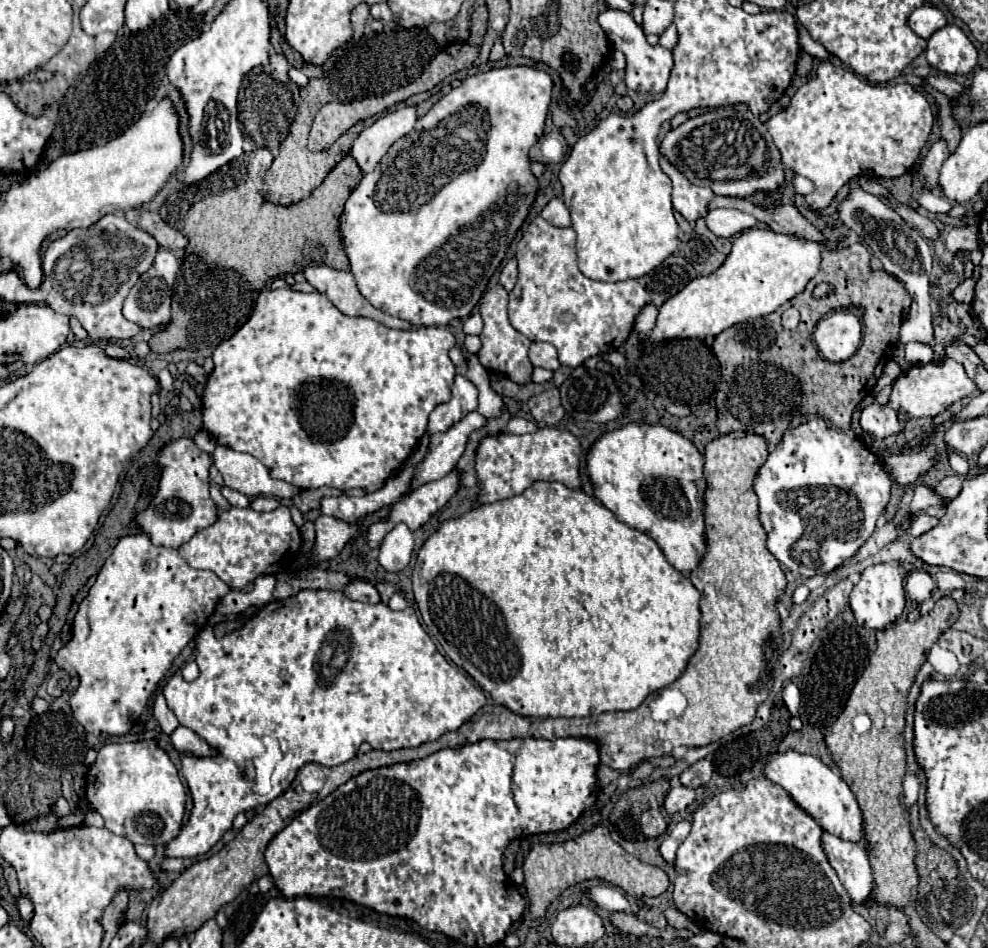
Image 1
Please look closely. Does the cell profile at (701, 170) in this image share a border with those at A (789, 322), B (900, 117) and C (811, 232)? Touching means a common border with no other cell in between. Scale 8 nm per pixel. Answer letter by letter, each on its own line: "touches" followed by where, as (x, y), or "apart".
A: apart
B: touches (776, 146)
C: touches (732, 196)

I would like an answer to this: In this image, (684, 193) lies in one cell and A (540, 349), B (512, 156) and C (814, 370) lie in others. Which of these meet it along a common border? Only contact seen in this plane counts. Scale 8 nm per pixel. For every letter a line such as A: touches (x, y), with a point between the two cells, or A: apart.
A: apart
B: apart
C: apart

